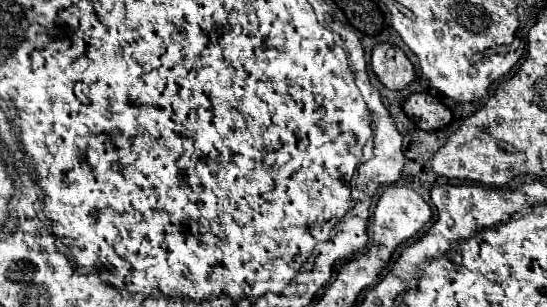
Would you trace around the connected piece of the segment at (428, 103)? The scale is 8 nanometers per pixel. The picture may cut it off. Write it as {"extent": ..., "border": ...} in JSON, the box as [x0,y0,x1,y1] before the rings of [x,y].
{"extent":[405,94,453,132],"border":[[[413,94],[405,102],[405,114],[421,130],[427,130],[427,132],[435,132],[435,130],[445,128],[453,118],[451,110],[429,94]]]}

